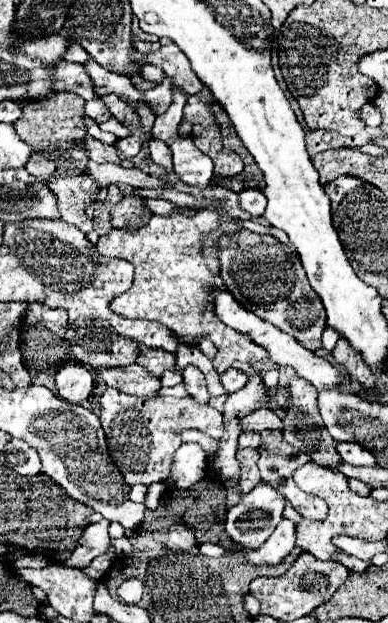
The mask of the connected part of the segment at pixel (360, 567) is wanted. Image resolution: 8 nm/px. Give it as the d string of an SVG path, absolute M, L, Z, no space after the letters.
M339 553L339 555L337 555L337 561L343 563L347 569L357 571L357 573L363 573L363 571L367 569L367 563L365 563L365 561L361 561L361 559L357 559L357 557L351 557L351 555L347 555L347 553Z

